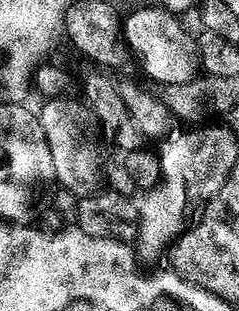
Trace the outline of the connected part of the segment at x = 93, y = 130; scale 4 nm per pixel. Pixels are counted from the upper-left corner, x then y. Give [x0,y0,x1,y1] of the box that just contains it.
[39,95,101,199]

